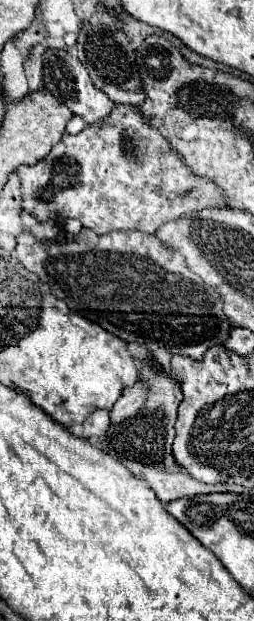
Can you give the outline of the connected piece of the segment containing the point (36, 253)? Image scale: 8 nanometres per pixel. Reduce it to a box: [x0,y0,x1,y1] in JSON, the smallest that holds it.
[16,229,230,359]

